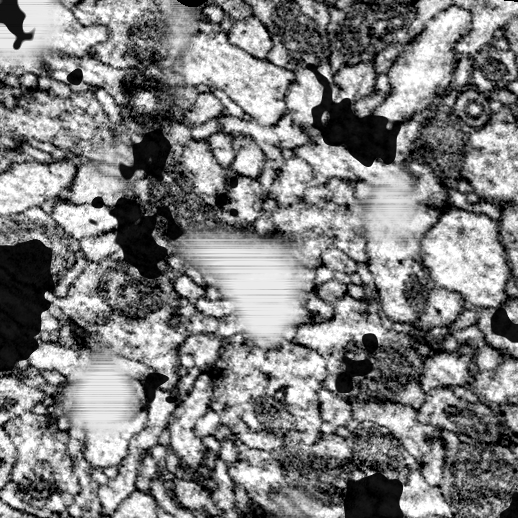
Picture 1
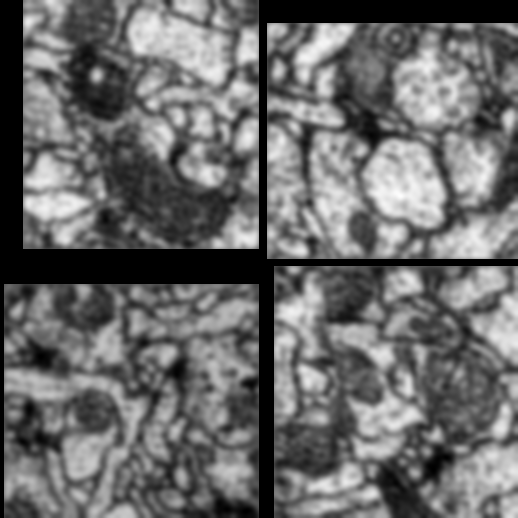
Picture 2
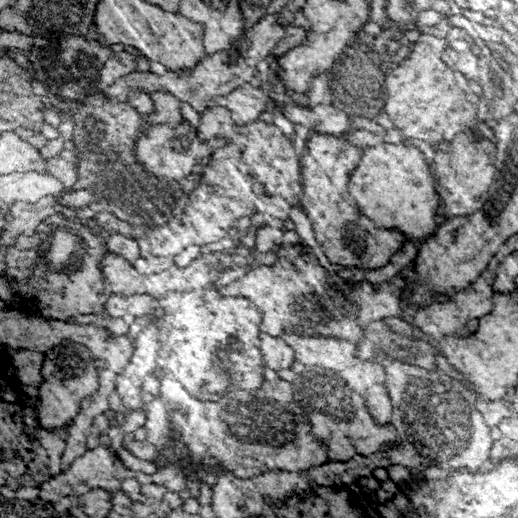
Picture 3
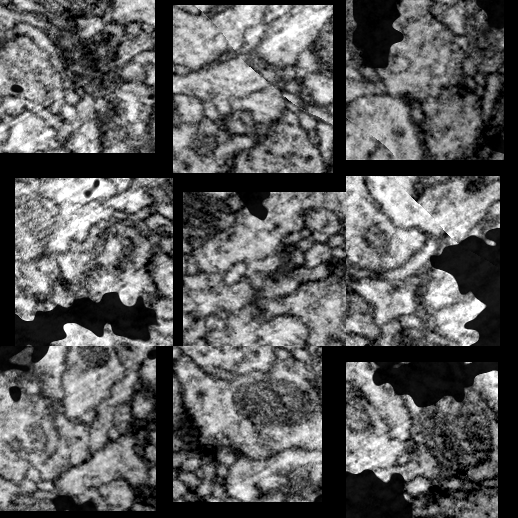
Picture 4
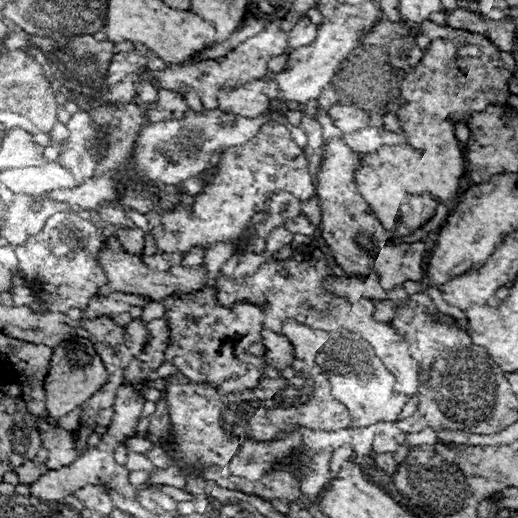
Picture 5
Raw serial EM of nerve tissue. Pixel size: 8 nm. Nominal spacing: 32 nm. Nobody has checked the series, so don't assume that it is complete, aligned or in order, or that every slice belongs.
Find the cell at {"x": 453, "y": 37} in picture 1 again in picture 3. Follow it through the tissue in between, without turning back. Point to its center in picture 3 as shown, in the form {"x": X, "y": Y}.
{"x": 333, "y": 24}

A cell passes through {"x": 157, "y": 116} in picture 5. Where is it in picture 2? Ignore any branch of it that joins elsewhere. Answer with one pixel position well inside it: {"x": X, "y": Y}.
{"x": 202, "y": 121}

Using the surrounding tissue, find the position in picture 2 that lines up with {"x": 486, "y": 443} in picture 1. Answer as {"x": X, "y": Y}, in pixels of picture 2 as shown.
{"x": 457, "y": 350}

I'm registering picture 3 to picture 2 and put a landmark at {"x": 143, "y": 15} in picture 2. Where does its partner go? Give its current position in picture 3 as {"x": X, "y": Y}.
{"x": 115, "y": 1}

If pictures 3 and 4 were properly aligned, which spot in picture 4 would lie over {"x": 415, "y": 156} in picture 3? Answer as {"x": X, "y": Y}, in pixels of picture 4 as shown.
{"x": 402, "y": 107}

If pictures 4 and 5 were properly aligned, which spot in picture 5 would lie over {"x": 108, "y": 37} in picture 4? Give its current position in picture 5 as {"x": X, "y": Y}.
{"x": 102, "y": 54}

